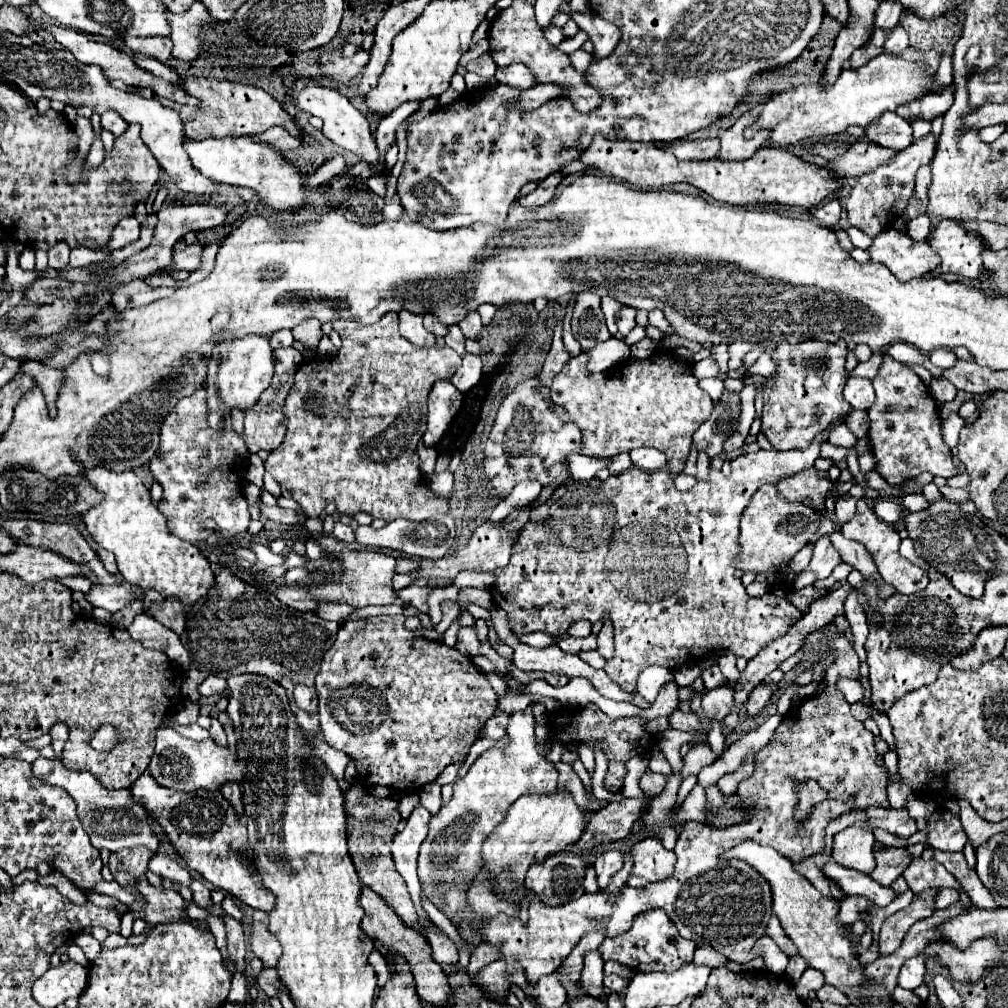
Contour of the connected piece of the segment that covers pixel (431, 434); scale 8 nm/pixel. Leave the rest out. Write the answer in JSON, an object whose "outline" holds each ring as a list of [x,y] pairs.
{"outline":[[[437,380],[429,392],[429,416],[427,416],[427,432],[423,434],[425,446],[435,446],[451,420],[457,416],[463,404],[463,394],[455,390],[449,380]]]}

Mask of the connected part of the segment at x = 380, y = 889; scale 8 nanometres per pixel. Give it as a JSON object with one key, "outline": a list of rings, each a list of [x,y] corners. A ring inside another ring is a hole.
{"outline":[[[351,784],[343,794],[345,794],[345,816],[347,816],[347,842],[349,842],[349,852],[357,868],[359,880],[371,890],[375,890],[383,900],[387,900],[405,926],[425,936],[425,928],[433,926],[433,922],[429,918],[419,918],[411,902],[407,884],[397,872],[393,858],[391,858],[391,842],[393,842],[393,836],[397,834],[397,824],[401,820],[397,812],[397,800],[375,798],[369,792],[361,794],[361,786],[357,784]]]}

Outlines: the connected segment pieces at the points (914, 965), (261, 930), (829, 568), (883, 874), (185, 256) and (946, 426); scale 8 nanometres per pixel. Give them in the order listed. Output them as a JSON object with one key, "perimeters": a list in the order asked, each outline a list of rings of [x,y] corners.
{"perimeters":[[[[913,956],[913,958],[909,958],[909,960],[901,966],[901,972],[899,972],[899,976],[897,976],[897,984],[899,984],[901,988],[915,990],[915,988],[923,982],[923,974],[925,974],[923,958],[921,958],[921,956]]],[[[267,912],[253,914],[253,928],[251,928],[251,948],[255,956],[263,962],[263,968],[275,968],[281,958],[281,944],[273,934],[267,930],[269,916]]],[[[821,536],[819,542],[815,544],[809,570],[813,570],[817,574],[817,578],[827,578],[833,572],[833,568],[839,566],[841,562],[843,560],[841,560],[839,552],[833,548],[829,536]]],[[[891,846],[885,850],[875,850],[875,860],[877,868],[871,872],[871,878],[883,886],[891,886],[891,882],[897,880],[897,876],[901,876],[903,870],[911,864],[913,856],[905,848]]],[[[179,240],[175,246],[173,246],[173,264],[167,266],[167,268],[161,268],[157,270],[155,274],[159,276],[169,276],[177,270],[197,270],[201,266],[201,254],[203,254],[203,246],[197,242],[197,244],[185,244],[185,240]]],[[[951,414],[943,420],[943,438],[945,438],[945,444],[951,446],[951,450],[955,450],[957,440],[959,440],[959,432],[963,426],[965,426],[965,422],[957,414]]]]}

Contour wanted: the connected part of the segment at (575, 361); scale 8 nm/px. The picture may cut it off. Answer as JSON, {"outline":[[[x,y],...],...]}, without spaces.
{"outline":[[[659,350],[649,358],[629,358],[609,370],[591,374],[587,370],[587,360],[589,358],[583,352],[579,356],[571,356],[551,384],[551,400],[565,408],[569,418],[573,418],[573,422],[581,430],[581,454],[607,460],[619,452],[631,452],[639,446],[651,446],[667,456],[667,470],[671,474],[681,474],[691,450],[691,436],[695,434],[697,426],[701,426],[701,422],[705,422],[705,418],[709,418],[709,414],[713,412],[713,400],[697,386],[691,364],[677,358],[677,354],[671,350]]]}

